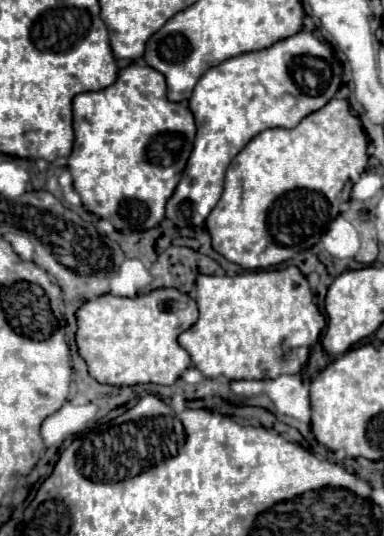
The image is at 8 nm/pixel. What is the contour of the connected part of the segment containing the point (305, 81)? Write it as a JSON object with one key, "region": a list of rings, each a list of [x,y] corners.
{"region":[[[300,31],[294,37],[282,39],[268,49],[244,53],[244,55],[224,61],[218,67],[208,69],[196,83],[194,93],[188,101],[190,111],[194,113],[194,119],[196,119],[198,133],[194,139],[192,155],[190,155],[184,175],[180,179],[180,185],[176,187],[174,195],[170,197],[170,201],[166,205],[166,217],[170,221],[174,221],[174,225],[178,225],[178,227],[202,225],[222,197],[224,173],[226,173],[230,161],[244,149],[244,145],[264,129],[296,127],[300,119],[322,109],[336,95],[336,91],[340,89],[340,83],[342,83],[342,65],[336,59],[334,49],[324,39],[320,39],[308,31]]]}

